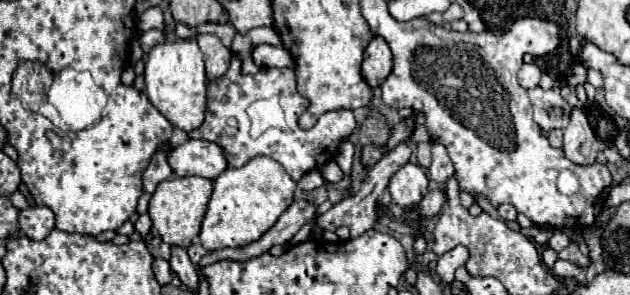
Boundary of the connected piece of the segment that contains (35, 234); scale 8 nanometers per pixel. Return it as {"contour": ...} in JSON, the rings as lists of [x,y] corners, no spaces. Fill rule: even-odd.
{"contour":[[[30,206],[20,212],[20,230],[32,240],[44,240],[54,228],[54,212],[46,206]]]}

